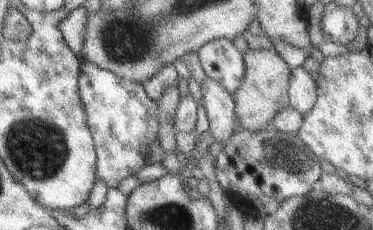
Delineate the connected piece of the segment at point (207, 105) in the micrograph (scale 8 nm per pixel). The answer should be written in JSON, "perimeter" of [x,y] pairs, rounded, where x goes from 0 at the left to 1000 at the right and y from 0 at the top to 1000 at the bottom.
{"perimeter":[[[555,326],[539,343],[534,378],[542,461],[560,526],[560,587],[603,635],[625,578],[630,483],[622,413],[603,396],[603,378],[592,378],[592,361],[560,343]]]}

